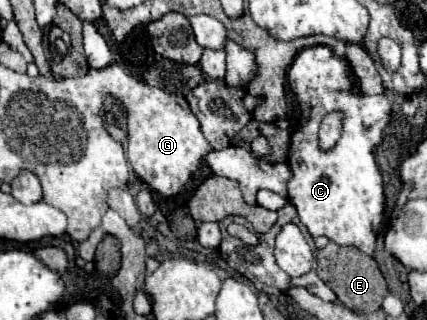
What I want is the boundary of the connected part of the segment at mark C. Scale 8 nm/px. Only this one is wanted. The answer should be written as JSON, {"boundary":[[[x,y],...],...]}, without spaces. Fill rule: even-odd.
{"boundary":[[[330,47],[304,49],[288,71],[288,83],[300,103],[298,125],[290,137],[292,149],[286,161],[292,169],[292,179],[288,181],[288,201],[296,207],[302,225],[312,237],[324,235],[336,245],[352,245],[372,255],[378,229],[384,221],[384,181],[382,177],[368,177],[368,173],[372,169],[378,169],[374,159],[374,147],[382,141],[382,131],[388,125],[390,103],[384,95],[360,95],[360,91],[356,89],[356,77],[352,77],[350,73],[350,65],[346,65],[346,61],[342,61],[342,57],[338,57]],[[334,111],[342,113],[342,135],[336,147],[322,151],[318,145],[318,129],[322,119]]]}

